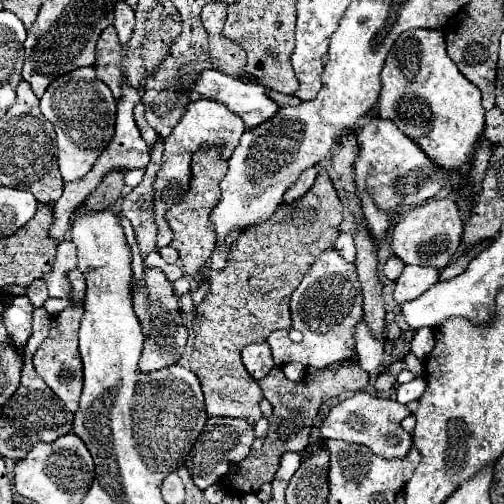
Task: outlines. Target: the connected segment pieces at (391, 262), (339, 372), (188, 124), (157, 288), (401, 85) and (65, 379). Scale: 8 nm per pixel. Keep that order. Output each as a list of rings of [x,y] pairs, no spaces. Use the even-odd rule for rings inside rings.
[[[390,256],[390,258],[388,258],[388,262],[386,262],[386,266],[384,266],[384,274],[386,274],[386,278],[394,282],[394,280],[402,274],[402,270],[404,270],[402,260],[400,260],[400,258],[396,258],[396,256]]]
[[[344,360],[340,366],[332,364],[324,370],[308,368],[302,382],[292,382],[284,376],[280,366],[274,366],[266,378],[258,380],[258,384],[264,392],[264,398],[274,406],[274,412],[270,416],[270,428],[262,448],[256,452],[252,450],[250,456],[246,456],[240,464],[236,464],[236,468],[232,468],[232,472],[228,472],[228,476],[224,476],[224,480],[220,480],[220,486],[230,496],[232,492],[238,496],[254,494],[264,482],[272,482],[278,470],[280,456],[284,452],[302,452],[306,448],[310,428],[314,426],[314,418],[320,406],[326,400],[336,398],[340,394],[352,394],[352,392],[364,390],[368,384],[368,372],[364,372],[356,360]]]
[[[198,100],[198,102],[190,102],[188,110],[184,114],[184,118],[176,124],[176,128],[172,130],[172,136],[164,138],[166,150],[162,156],[162,168],[156,176],[154,182],[154,206],[152,206],[152,214],[156,220],[156,228],[158,228],[158,236],[156,236],[156,246],[168,246],[172,240],[172,230],[164,220],[164,212],[174,206],[178,200],[182,200],[184,192],[188,190],[190,184],[190,162],[192,162],[192,154],[198,148],[212,148],[212,146],[224,146],[228,144],[228,156],[234,152],[236,144],[240,142],[240,136],[244,134],[244,122],[232,114],[224,104],[212,102],[212,100]]]
[[[146,268],[144,278],[146,278],[146,288],[134,286],[132,300],[134,300],[134,312],[144,332],[144,350],[140,356],[140,370],[152,372],[152,370],[162,370],[166,366],[178,364],[186,346],[186,328],[182,326],[182,320],[180,320],[176,294],[172,290],[172,284],[166,280],[164,272],[160,272],[158,268]]]
[[[406,30],[398,36],[396,44],[390,48],[384,70],[382,70],[382,90],[378,98],[378,116],[394,120],[400,132],[414,140],[420,150],[436,162],[440,168],[456,176],[456,196],[468,200],[474,192],[470,188],[470,166],[474,156],[474,146],[484,130],[484,108],[480,104],[480,90],[464,78],[456,64],[446,54],[446,42],[440,30]]]
[[[70,304],[58,316],[52,318],[52,328],[48,338],[40,344],[34,354],[34,368],[42,376],[42,380],[54,390],[54,394],[66,404],[70,412],[78,410],[78,398],[82,392],[82,360],[78,352],[78,328],[82,320],[82,306]]]

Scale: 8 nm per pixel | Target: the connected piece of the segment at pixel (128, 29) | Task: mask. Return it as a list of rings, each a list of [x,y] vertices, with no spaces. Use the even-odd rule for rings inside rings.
[[[118,2],[114,6],[114,28],[118,32],[120,44],[126,44],[134,30],[134,10],[126,2]]]

